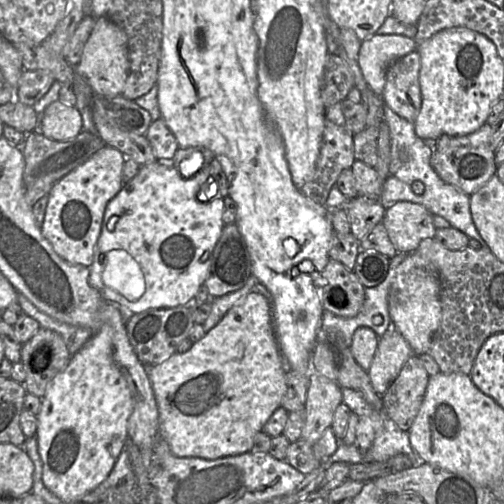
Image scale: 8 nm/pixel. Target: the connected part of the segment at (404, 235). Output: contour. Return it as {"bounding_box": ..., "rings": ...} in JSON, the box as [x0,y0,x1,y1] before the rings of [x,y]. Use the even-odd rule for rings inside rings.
{"bounding_box":[382,201,434,252],"rings":[[[398,201],[386,210],[382,223],[398,252],[416,251],[420,242],[434,238],[433,214],[423,205]]]}

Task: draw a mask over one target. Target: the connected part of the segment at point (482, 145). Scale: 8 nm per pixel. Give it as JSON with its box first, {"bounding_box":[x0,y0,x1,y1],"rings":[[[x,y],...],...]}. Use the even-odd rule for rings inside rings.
{"bounding_box":[424,124,497,196],"rings":[[[484,124],[477,131],[465,136],[441,135],[435,140],[424,140],[431,149],[430,162],[445,182],[471,196],[497,172],[495,152],[491,149],[492,125]]]}

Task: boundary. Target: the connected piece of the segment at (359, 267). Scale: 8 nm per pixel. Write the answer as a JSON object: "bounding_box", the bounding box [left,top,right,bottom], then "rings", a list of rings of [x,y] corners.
{"bounding_box":[354,250,390,287],"rings":[[[376,250],[361,251],[357,258],[354,272],[364,287],[380,285],[387,277],[390,259]]]}

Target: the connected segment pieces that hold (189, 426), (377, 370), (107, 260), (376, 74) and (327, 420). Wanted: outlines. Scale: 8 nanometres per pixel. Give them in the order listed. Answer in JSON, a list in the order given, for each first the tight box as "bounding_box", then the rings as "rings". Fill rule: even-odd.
[{"bounding_box":[147,293,287,459],"rings":[[[248,293],[246,297],[240,299],[202,339],[193,343],[188,351],[184,353],[175,352],[163,362],[149,366],[147,375],[159,411],[159,434],[167,441],[171,452],[175,456],[217,459],[251,451],[255,436],[263,430],[264,425],[274,411],[282,406],[282,400],[287,390],[286,373],[282,369],[281,360],[279,358],[278,340],[276,340],[276,335],[274,333],[274,317],[271,313],[271,305],[268,299],[259,293]]]},{"bounding_box":[368,322,414,396],"rings":[[[391,322],[385,334],[380,337],[377,351],[368,370],[374,390],[383,396],[408,359],[414,355],[408,341]]]},{"bounding_box":[89,161,224,314],"rings":[[[156,161],[151,164],[140,166],[136,176],[129,182],[123,184],[121,190],[107,203],[105,208],[100,236],[96,243],[94,258],[90,266],[89,284],[96,288],[104,299],[116,302],[127,307],[133,314],[141,313],[149,309],[174,308],[182,305],[190,305],[194,301],[198,289],[204,284],[209,275],[209,268],[212,262],[213,250],[221,236],[224,223],[222,215],[224,201],[222,198],[211,199],[208,202],[200,202],[197,193],[202,186],[201,168],[189,178],[182,177],[171,162]]]},{"bounding_box":[358,35,416,97],"rings":[[[373,35],[362,41],[358,64],[365,81],[382,97],[387,68],[416,50],[415,40],[403,35]]]},{"bounding_box":[301,369,343,445],"rings":[[[311,369],[310,386],[305,403],[306,422],[302,430],[301,439],[314,445],[324,434],[325,430],[332,426],[337,407],[343,402],[342,387],[335,381],[318,374]]]}]

